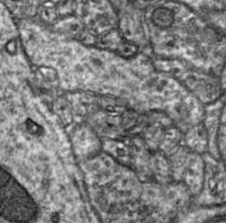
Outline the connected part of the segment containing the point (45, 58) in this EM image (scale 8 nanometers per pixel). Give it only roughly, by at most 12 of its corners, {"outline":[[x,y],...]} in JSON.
{"outline":[[38,18],[17,20],[35,68],[61,92],[161,111],[182,133],[204,109],[146,51],[86,46]]}

